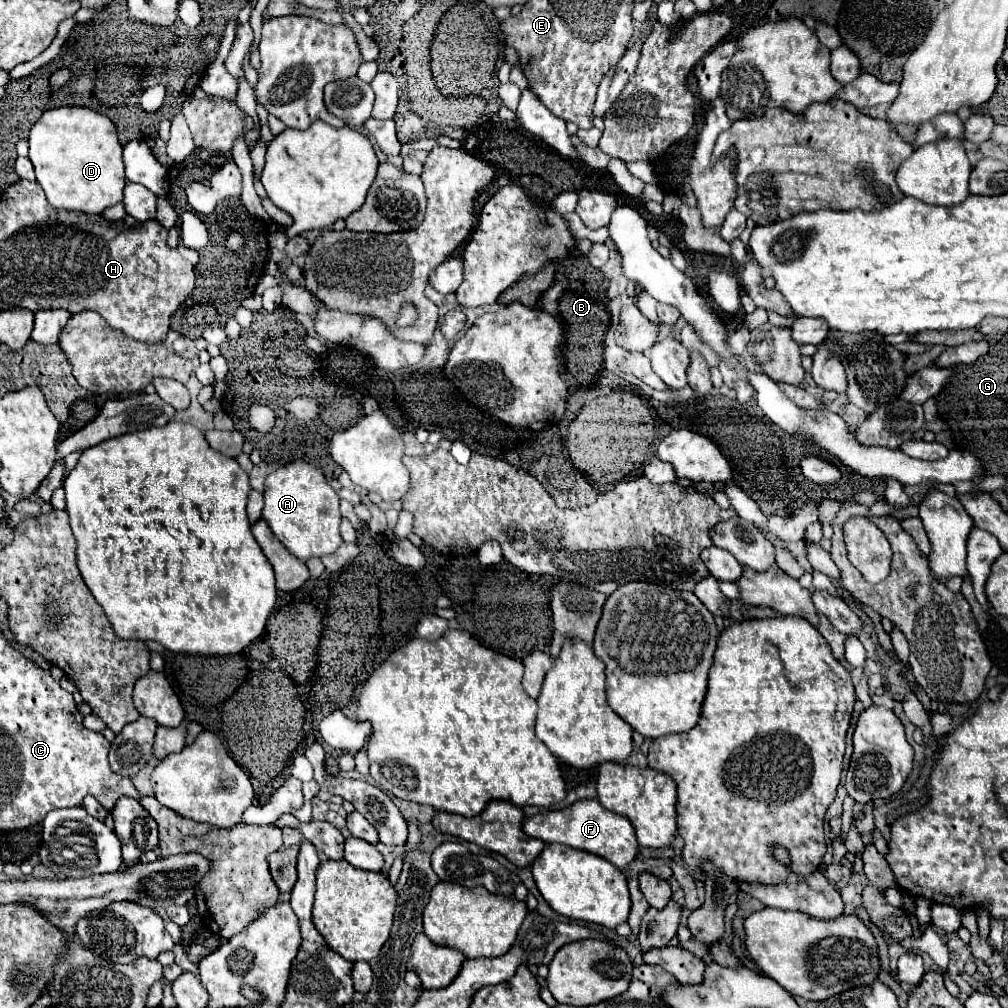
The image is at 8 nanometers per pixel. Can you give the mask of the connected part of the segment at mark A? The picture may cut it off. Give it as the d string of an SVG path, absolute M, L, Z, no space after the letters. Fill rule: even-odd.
M303 460L289 462L267 476L263 518L267 520L273 534L281 540L281 544L303 562L315 556L321 558L333 554L341 544L339 496L327 484L321 470Z

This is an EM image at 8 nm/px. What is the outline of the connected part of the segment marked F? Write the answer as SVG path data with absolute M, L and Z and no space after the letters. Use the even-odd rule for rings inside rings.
M579 800L563 810L539 812L531 818L525 818L523 830L529 836L539 838L543 842L557 842L557 844L565 844L571 848L579 848L579 850L597 854L597 856L609 860L611 864L615 864L617 868L625 868L629 862L633 862L641 848L635 838L635 830L631 826L629 818L603 808L597 800Z

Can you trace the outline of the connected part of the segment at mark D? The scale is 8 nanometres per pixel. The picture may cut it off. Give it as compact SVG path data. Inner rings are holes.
M61 106L41 114L29 132L29 160L35 166L35 176L49 204L65 210L79 210L87 214L101 214L105 208L123 200L125 186L125 164L123 164L123 146L119 144L115 124L91 108L83 106Z

